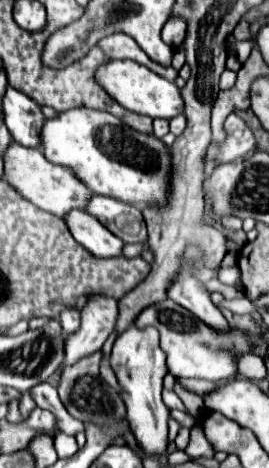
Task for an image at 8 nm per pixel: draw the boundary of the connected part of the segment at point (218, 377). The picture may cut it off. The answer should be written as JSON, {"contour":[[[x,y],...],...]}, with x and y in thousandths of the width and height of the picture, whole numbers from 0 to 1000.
{"contour":[[[639,639],[595,643],[580,652],[558,652],[506,677],[506,699],[580,699],[595,712],[595,741],[617,754],[617,780],[625,793],[647,806],[736,806],[773,810],[796,818],[833,818],[877,797],[870,780],[870,754],[937,754],[922,729],[929,712],[907,703],[855,703],[848,712],[803,712],[796,703],[766,699],[751,686],[736,686],[699,660],[654,652]]]}

